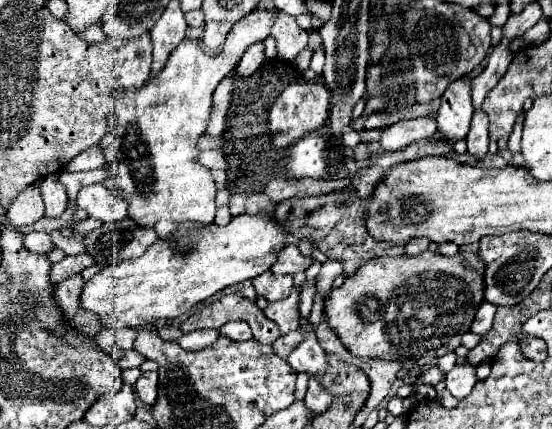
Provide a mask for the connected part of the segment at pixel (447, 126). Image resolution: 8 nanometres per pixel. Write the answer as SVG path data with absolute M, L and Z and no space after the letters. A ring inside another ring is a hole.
M464 75L464 79L456 79L456 83L448 85L444 95L440 97L438 109L438 131L450 139L464 139L470 127L470 119L474 113L472 107L472 77Z

